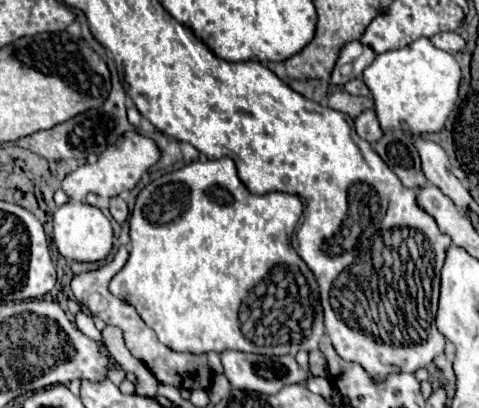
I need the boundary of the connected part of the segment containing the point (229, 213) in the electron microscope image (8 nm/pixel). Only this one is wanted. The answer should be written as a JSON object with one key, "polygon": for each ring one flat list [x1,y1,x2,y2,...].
{"polygon":[[222,157,216,161,210,159,198,159,188,165,184,165,178,171,166,173,152,183,148,183,136,197,134,211,130,215,130,257,126,265,112,277,108,289,114,297,126,301,136,309,136,313,142,317,142,321,154,329,158,339,166,343,174,351,186,351,186,353,222,353,226,349,236,349,244,353,258,353,258,355,296,355,300,349,314,351,318,349,318,341,324,335,322,325,322,305,320,305,320,291,316,285,316,279,308,265,298,257,298,253,290,247,290,237,294,233,294,227,298,223,298,217,302,215,302,201,296,195,290,193,266,193,266,195,252,195,244,183,240,181,236,173,236,165,230,157]]}

